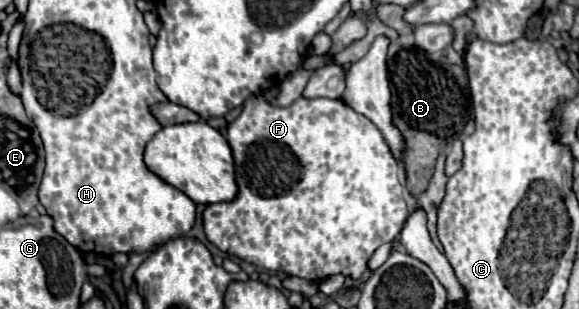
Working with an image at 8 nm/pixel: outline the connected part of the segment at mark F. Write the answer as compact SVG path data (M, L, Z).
M252 96L244 102L240 116L228 126L228 144L234 152L240 194L232 202L208 204L204 210L204 232L222 252L310 282L332 274L358 280L372 252L398 238L408 216L406 190L398 176L400 166L382 132L342 100L298 98L288 108L274 108L264 96Z

